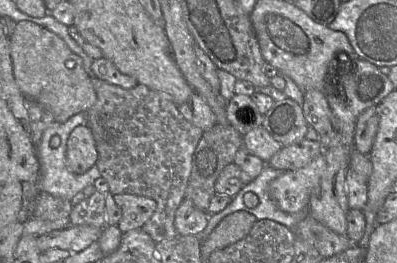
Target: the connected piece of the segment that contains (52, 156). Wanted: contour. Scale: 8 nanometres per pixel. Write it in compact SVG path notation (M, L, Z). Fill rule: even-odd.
M77 113L63 123L53 122L43 132L41 140L36 147L36 156L39 161L39 192L48 193L54 197L71 201L72 198L81 190L89 185L93 185L94 181L99 178L100 172L97 165L91 167L83 174L74 174L69 170L66 164L66 147L67 140L72 130L79 125L87 125L87 116L85 113ZM53 136L60 137L60 144L56 148L50 146Z

